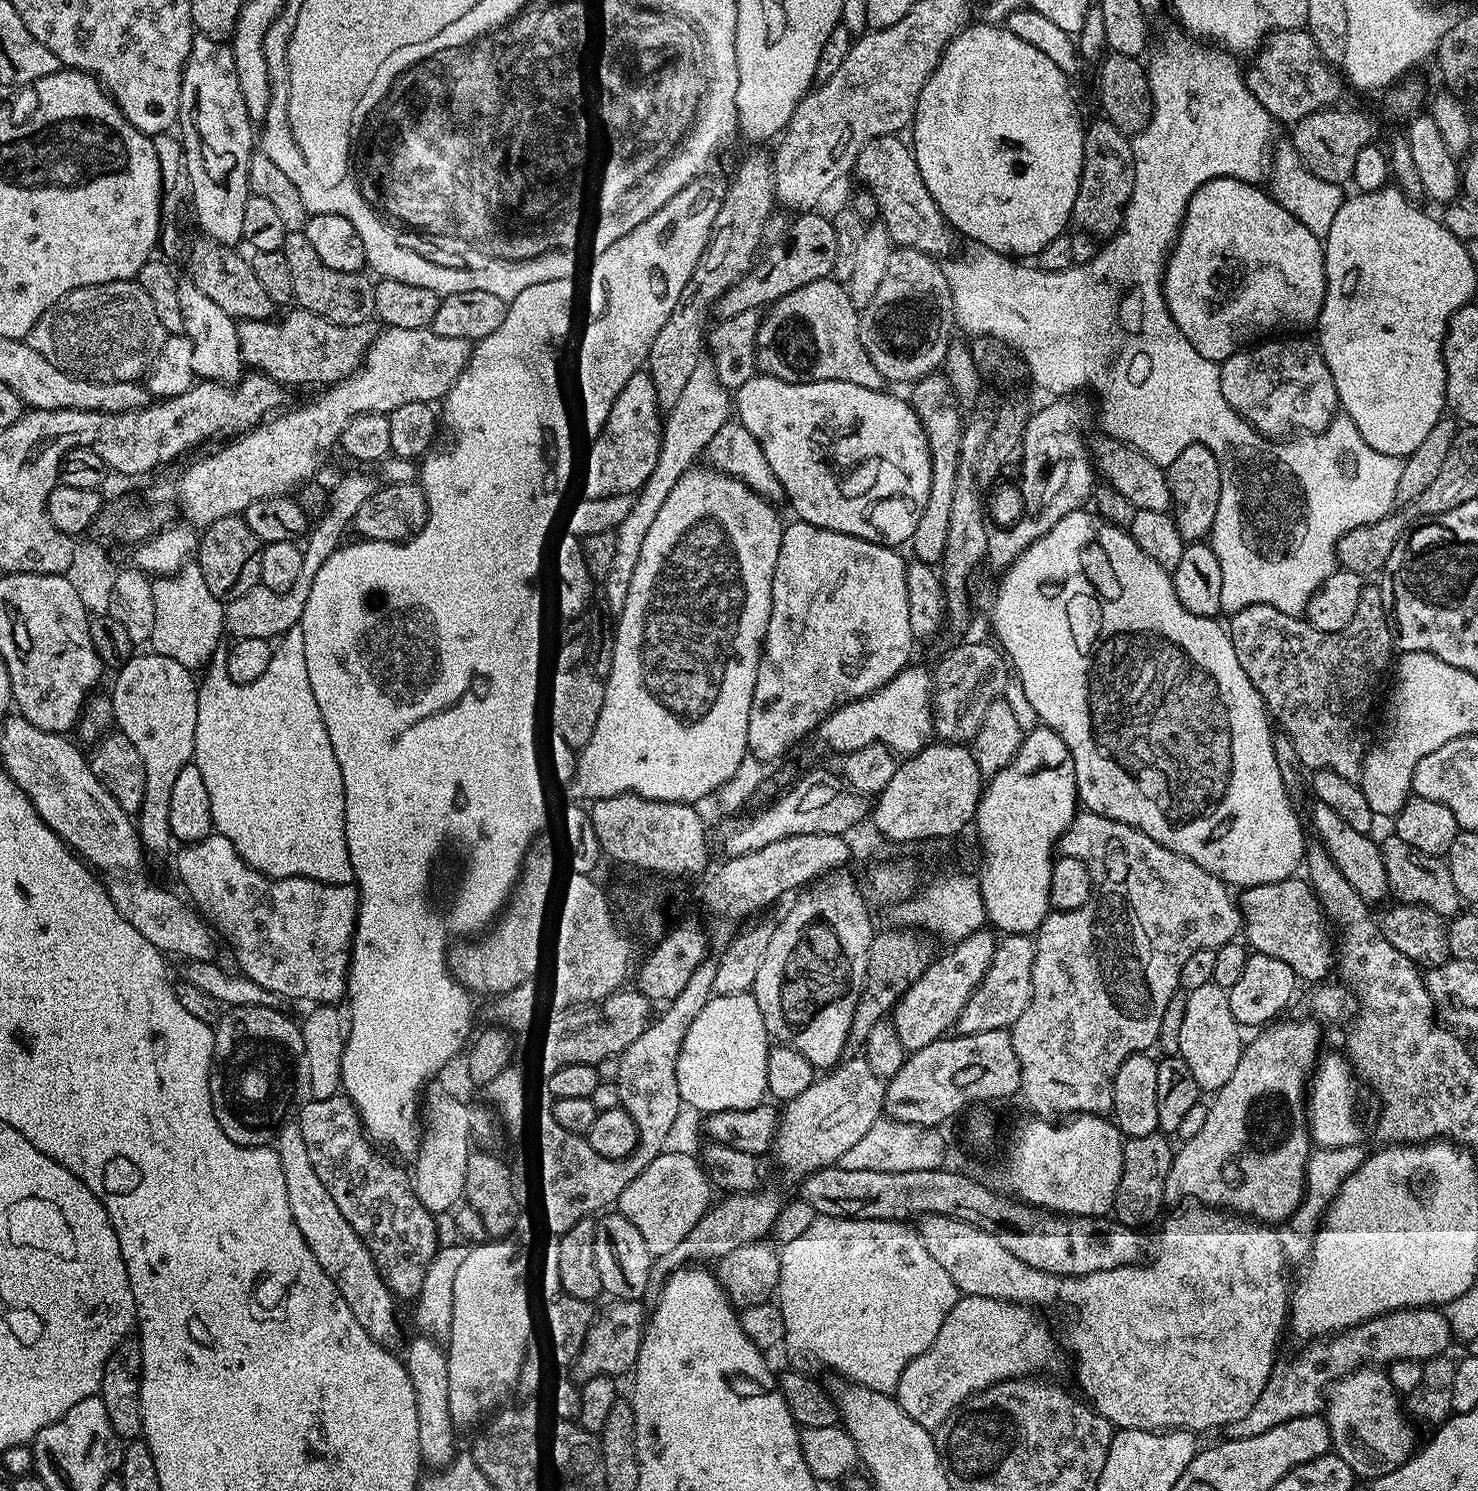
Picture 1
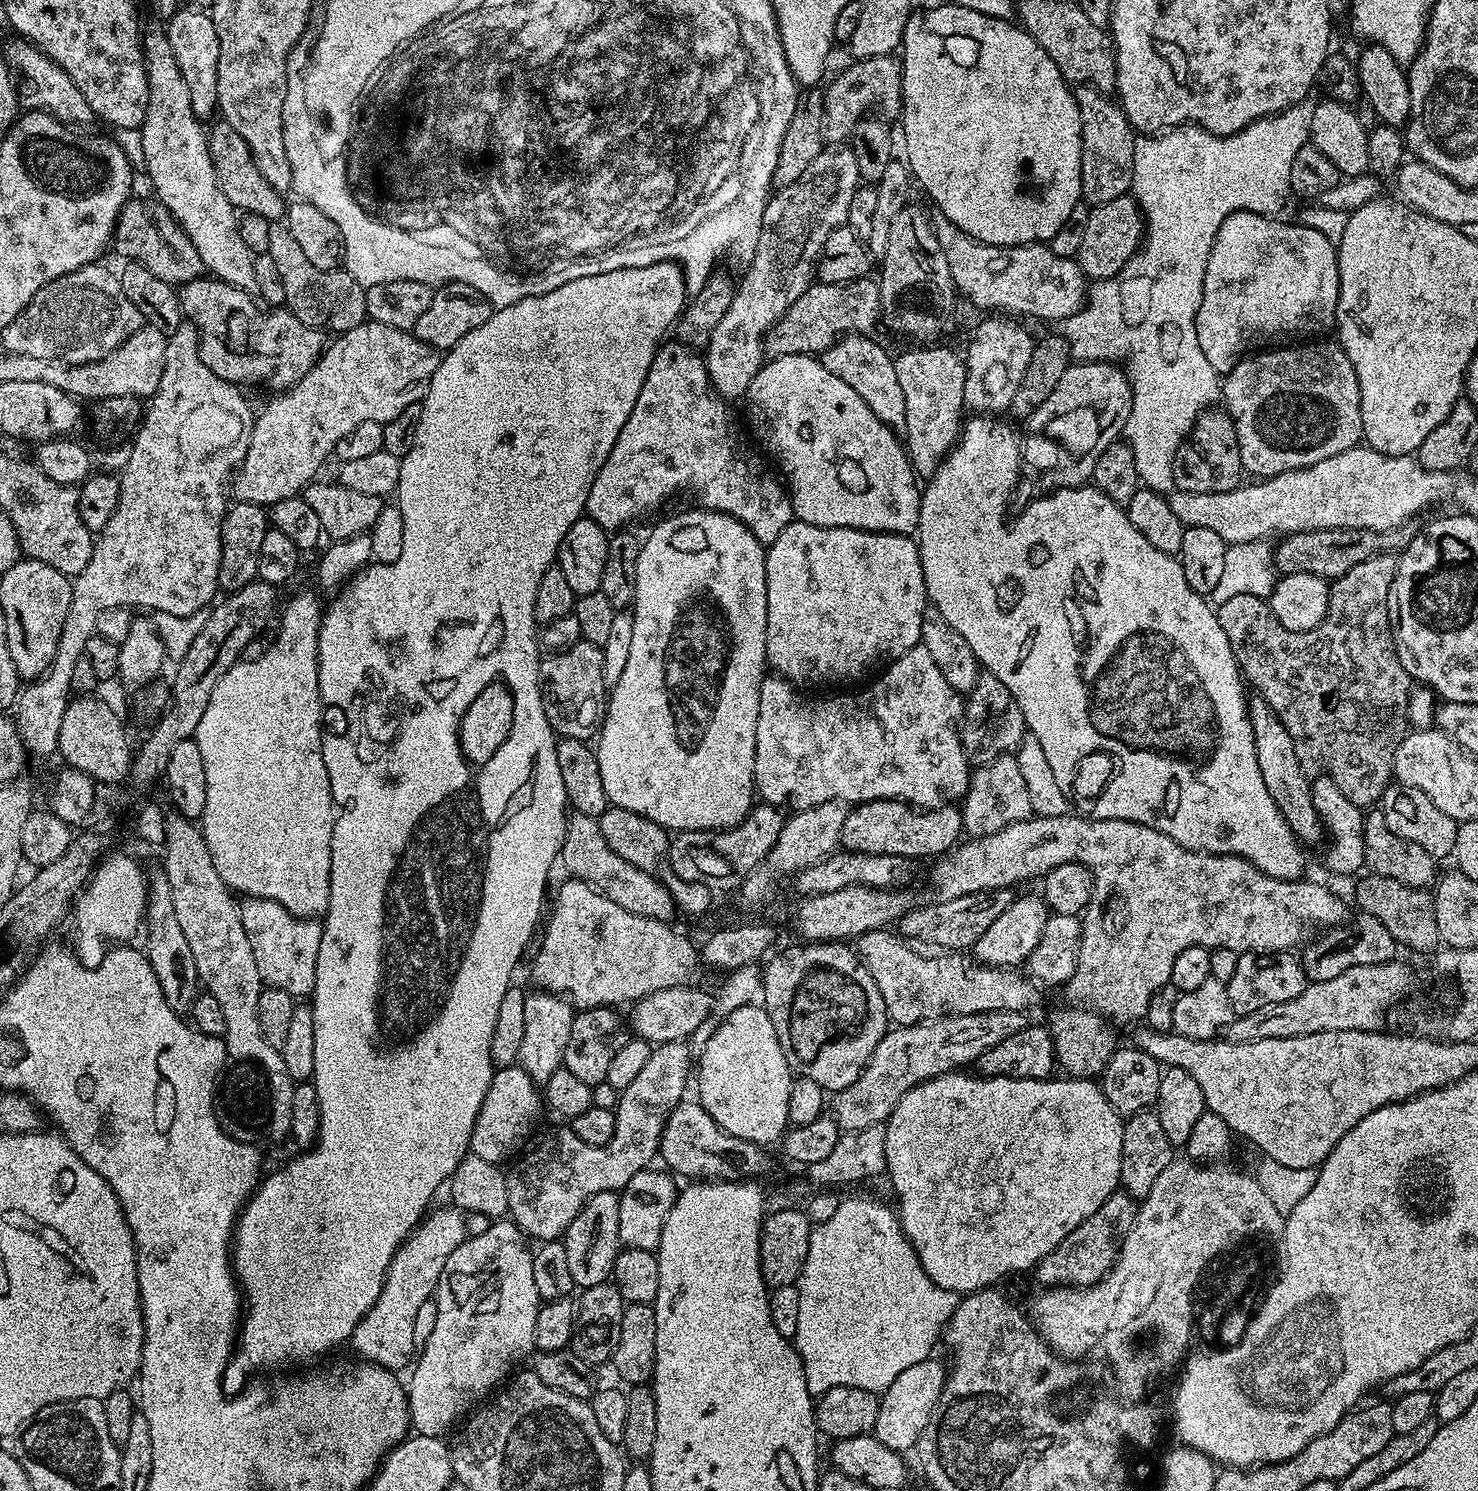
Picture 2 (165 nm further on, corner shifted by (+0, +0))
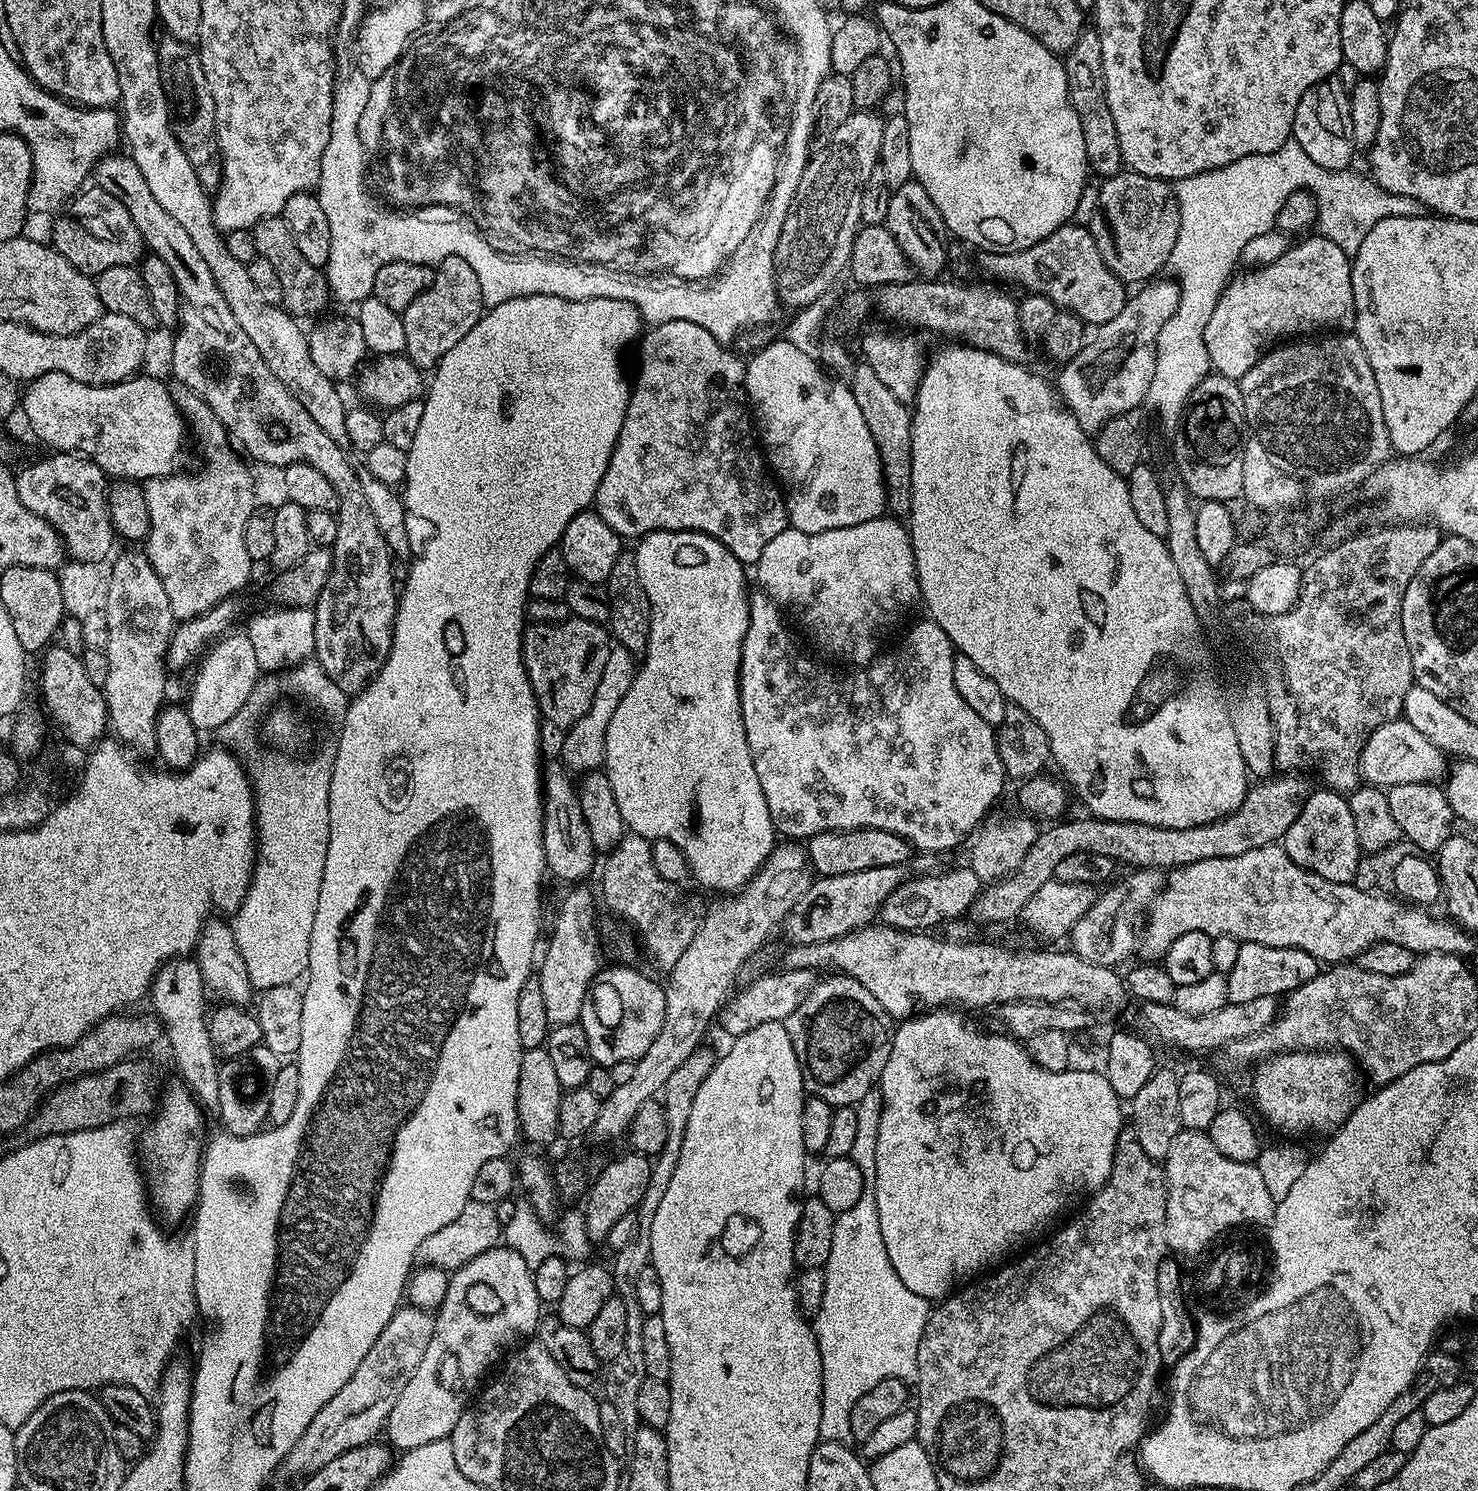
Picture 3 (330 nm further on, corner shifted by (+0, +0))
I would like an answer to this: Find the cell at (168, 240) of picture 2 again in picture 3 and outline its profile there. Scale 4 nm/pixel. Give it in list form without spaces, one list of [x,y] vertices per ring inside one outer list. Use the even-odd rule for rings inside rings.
[[[85,187],[63,209],[60,218],[52,228],[51,247],[62,254],[70,266],[87,276],[95,278],[102,270],[110,270],[110,266],[135,265],[145,255],[144,239],[138,226],[134,226],[134,218],[130,218],[130,210],[126,210],[114,194],[106,194],[106,190]]]

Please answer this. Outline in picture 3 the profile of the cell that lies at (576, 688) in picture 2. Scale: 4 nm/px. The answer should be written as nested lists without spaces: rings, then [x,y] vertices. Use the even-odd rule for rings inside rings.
[[[572,616],[561,624],[528,624],[522,633],[524,669],[536,695],[541,717],[559,730],[567,730],[590,710],[598,678],[610,650],[614,647],[610,632],[603,624],[586,622]]]

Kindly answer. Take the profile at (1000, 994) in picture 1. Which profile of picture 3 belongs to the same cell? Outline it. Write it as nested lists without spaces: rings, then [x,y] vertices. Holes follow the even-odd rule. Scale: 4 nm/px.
[[[1141,868],[1133,871],[1131,875],[1128,884],[1113,883],[1111,886],[1105,887],[1097,895],[1094,906],[1090,906],[1090,910],[1086,910],[1086,914],[1082,914],[1082,918],[1078,918],[1078,922],[1072,927],[1071,951],[1086,962],[1116,968],[1131,952],[1137,951],[1138,929],[1141,927],[1148,909],[1152,907],[1152,901],[1160,892],[1162,876],[1155,868]]]

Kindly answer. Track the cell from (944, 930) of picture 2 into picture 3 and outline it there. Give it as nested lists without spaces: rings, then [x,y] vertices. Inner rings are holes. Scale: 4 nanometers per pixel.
[[[1280,774],[1275,778],[1261,779],[1249,787],[1244,801],[1229,816],[1223,816],[1222,819],[1209,824],[1195,824],[1189,828],[1167,828],[1099,818],[1065,819],[1063,822],[1053,823],[1041,831],[1018,871],[999,882],[981,887],[980,893],[972,903],[970,916],[980,924],[1004,924],[1012,919],[1015,921],[1026,902],[1030,902],[1032,895],[1040,887],[1046,886],[1046,882],[1054,879],[1058,862],[1062,862],[1069,854],[1106,854],[1106,858],[1114,862],[1120,863],[1121,860],[1122,863],[1129,864],[1129,869],[1132,870],[1175,870],[1184,868],[1187,864],[1202,862],[1206,858],[1230,858],[1246,854],[1246,850],[1258,850],[1267,844],[1283,841],[1286,830],[1290,830],[1294,818],[1302,814],[1302,806],[1308,800],[1310,791],[1310,785],[1296,776],[1299,775]]]

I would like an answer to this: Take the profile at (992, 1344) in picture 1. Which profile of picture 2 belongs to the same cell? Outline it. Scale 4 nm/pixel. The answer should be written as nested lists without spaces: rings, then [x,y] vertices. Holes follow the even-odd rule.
[[[936,1358],[923,1360],[902,1370],[902,1374],[898,1374],[898,1378],[894,1378],[894,1382],[890,1382],[890,1386],[880,1396],[878,1422],[874,1422],[871,1435],[876,1436],[882,1446],[890,1446],[890,1450],[901,1454],[907,1453],[907,1448],[908,1451],[915,1449],[922,1430],[926,1430],[934,1414],[936,1403],[945,1395],[945,1379],[946,1368]]]

